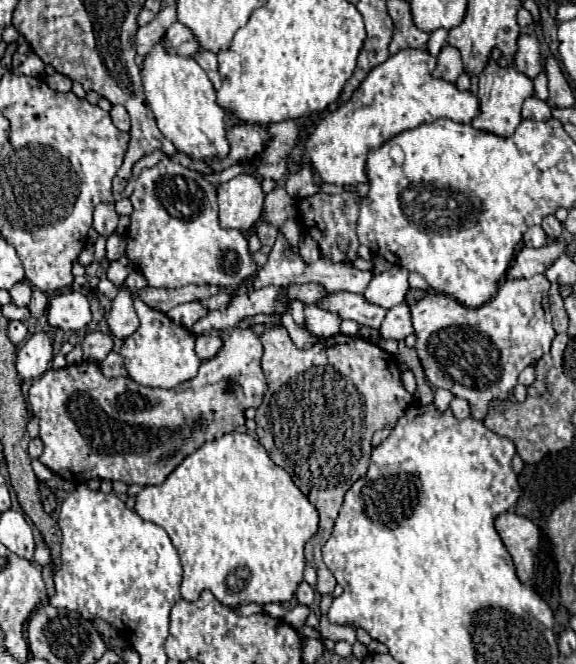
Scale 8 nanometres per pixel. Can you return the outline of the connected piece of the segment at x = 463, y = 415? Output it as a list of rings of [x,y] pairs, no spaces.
[[[457,397],[451,401],[451,411],[457,419],[467,419],[471,415],[469,403],[465,403],[465,399],[457,399]]]

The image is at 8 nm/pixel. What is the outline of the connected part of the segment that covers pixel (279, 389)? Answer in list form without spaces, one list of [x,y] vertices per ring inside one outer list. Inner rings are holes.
[[[277,327],[277,329],[265,331],[261,335],[261,341],[265,347],[261,367],[267,379],[267,393],[263,397],[263,403],[257,407],[257,415],[255,415],[257,437],[261,445],[267,449],[273,463],[283,467],[291,475],[291,479],[297,483],[301,493],[319,511],[319,529],[305,545],[305,559],[307,559],[307,565],[311,565],[317,571],[317,585],[315,585],[317,591],[321,595],[333,595],[335,577],[321,559],[321,547],[331,537],[333,523],[343,503],[343,495],[357,479],[361,479],[367,473],[373,433],[377,429],[383,429],[385,425],[393,427],[397,419],[403,415],[403,411],[411,405],[413,395],[405,391],[401,383],[401,373],[395,357],[363,337],[349,337],[339,333],[329,339],[319,339],[309,349],[299,349],[291,341],[287,329]]]

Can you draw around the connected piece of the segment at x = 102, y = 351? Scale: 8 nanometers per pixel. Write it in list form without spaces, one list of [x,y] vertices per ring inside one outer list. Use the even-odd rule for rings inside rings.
[[[91,331],[83,337],[81,349],[83,349],[83,359],[85,361],[101,363],[107,357],[107,353],[113,349],[113,339],[111,339],[109,333]]]

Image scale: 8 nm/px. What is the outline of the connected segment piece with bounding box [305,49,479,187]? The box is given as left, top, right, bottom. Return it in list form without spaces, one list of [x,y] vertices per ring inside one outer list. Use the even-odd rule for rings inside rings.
[[[401,49],[395,55],[391,55],[385,63],[377,65],[361,83],[361,97],[355,91],[353,97],[343,105],[329,107],[319,123],[315,125],[315,131],[309,135],[305,145],[305,155],[313,163],[315,171],[321,175],[325,183],[349,187],[357,183],[367,181],[367,153],[379,149],[383,143],[393,139],[395,135],[415,129],[423,123],[433,123],[439,117],[451,119],[455,123],[471,123],[473,117],[479,115],[479,99],[471,91],[459,91],[455,83],[449,83],[445,79],[437,79],[431,75],[435,69],[437,59],[425,51],[425,49]]]

